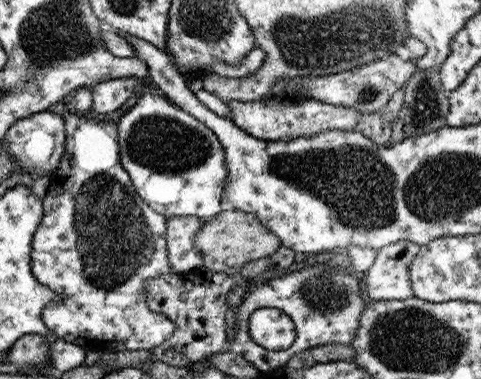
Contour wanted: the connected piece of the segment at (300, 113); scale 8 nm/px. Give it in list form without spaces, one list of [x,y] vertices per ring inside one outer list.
[[[302,99],[300,104],[282,104],[282,102],[262,102],[252,100],[243,102],[238,100],[226,101],[230,105],[230,119],[248,135],[264,141],[280,141],[284,137],[291,139],[311,136],[330,130],[354,130],[356,123],[362,119],[362,113],[348,109],[348,107],[336,107],[330,103],[322,103],[316,100]]]

